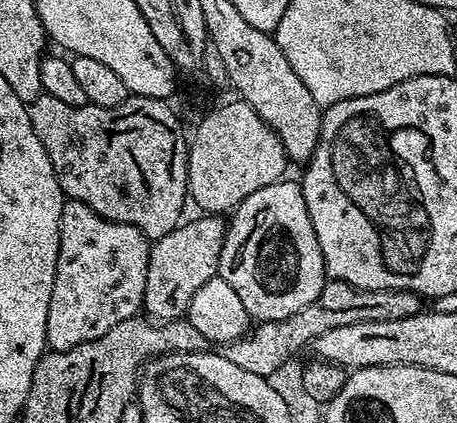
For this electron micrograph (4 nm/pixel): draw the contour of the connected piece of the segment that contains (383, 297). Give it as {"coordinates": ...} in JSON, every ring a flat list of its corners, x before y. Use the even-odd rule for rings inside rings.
{"coordinates":[[335,279,326,281,323,290,315,302,303,306,291,318,282,320,262,320,254,323,250,331,246,332,240,340,230,340,220,345,219,351,227,362,235,362,235,366,243,366,243,370,251,370,251,374,272,377,276,368,281,368,296,352,310,347,313,342,313,332,325,334,328,330,339,329,342,326,355,325,363,321,398,321,423,310,422,297,409,291,361,291]]}

